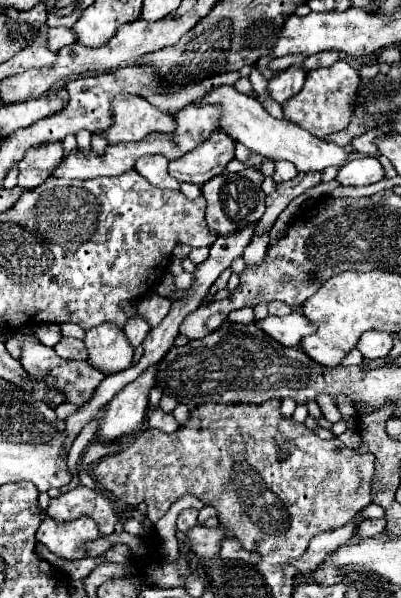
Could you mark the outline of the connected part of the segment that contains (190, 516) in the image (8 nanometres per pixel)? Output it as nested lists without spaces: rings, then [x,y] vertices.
[[[195,508],[183,510],[179,514],[179,518],[177,518],[177,530],[179,532],[187,532],[191,526],[195,526],[197,524],[197,514],[199,514],[199,510],[195,510]]]

